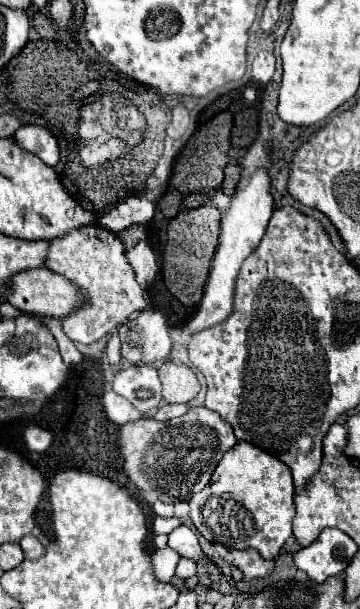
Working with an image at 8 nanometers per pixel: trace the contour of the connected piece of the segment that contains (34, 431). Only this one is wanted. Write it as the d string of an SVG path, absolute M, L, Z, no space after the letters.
M35 424L23 426L23 440L31 452L45 452L51 446L51 434Z

